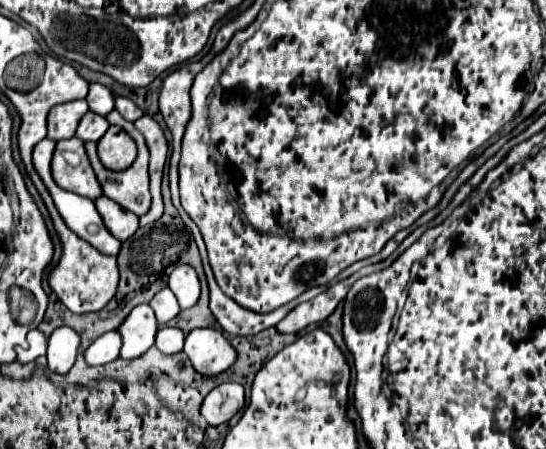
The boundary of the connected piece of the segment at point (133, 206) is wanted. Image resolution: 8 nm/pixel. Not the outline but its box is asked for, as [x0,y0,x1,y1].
[91,110,151,216]

